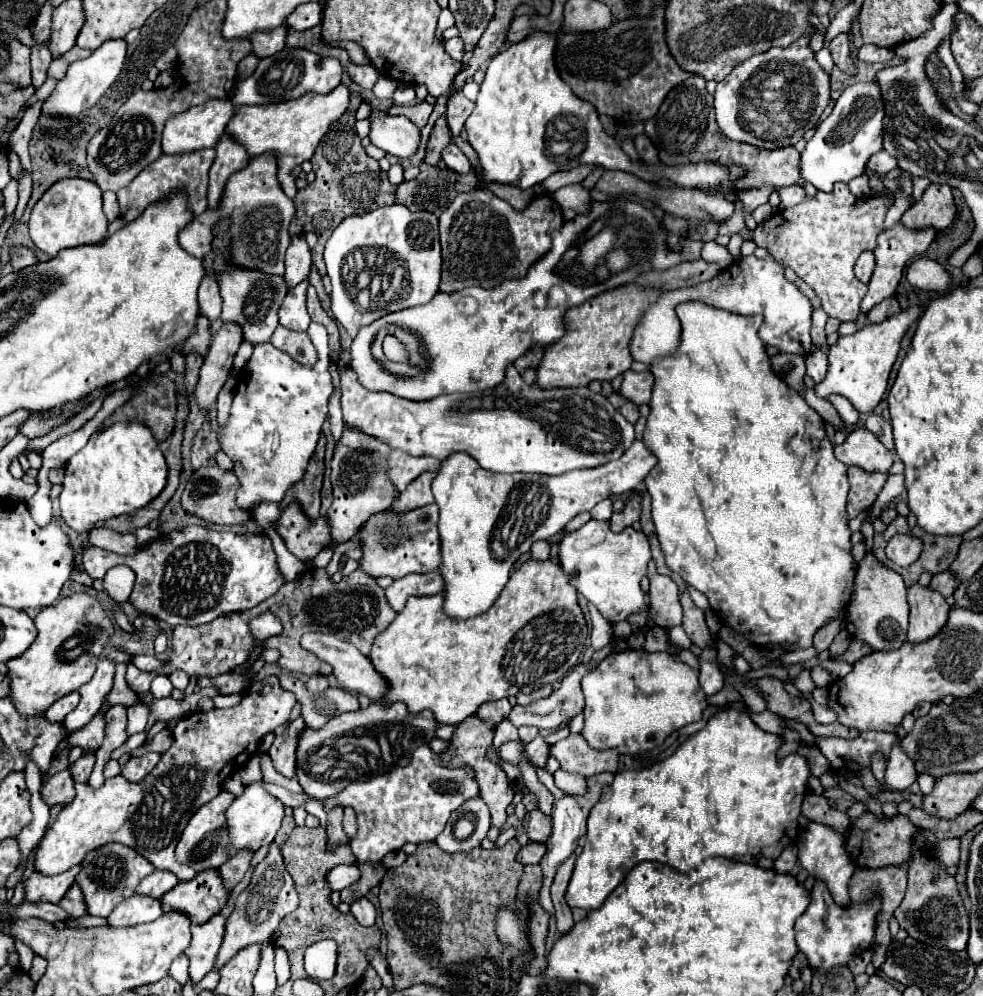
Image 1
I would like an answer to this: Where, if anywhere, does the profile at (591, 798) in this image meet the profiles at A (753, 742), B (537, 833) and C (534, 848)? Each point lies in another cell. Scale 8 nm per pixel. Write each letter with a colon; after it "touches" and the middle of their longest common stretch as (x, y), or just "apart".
A: touches (596, 802)
B: touches (551, 830)
C: touches (544, 853)

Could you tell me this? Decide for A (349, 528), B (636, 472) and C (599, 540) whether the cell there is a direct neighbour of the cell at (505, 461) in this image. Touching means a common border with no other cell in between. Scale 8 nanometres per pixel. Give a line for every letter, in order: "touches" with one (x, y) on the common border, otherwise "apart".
A: touches (371, 435)
B: touches (534, 472)
C: apart

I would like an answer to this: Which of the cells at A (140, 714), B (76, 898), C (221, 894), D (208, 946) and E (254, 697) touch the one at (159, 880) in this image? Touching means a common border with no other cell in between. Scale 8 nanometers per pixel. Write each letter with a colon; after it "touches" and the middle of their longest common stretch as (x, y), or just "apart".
A: apart
B: apart
C: touches (170, 889)
D: apart
E: touches (171, 871)

